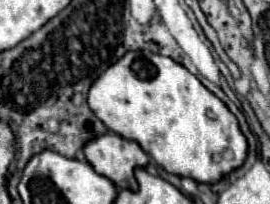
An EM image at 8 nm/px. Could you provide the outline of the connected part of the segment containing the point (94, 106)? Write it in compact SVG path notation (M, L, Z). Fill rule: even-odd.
M128 51L90 85L88 105L110 131L122 135L124 139L136 141L162 169L178 177L192 177L198 183L216 183L230 171L238 169L246 159L248 145L240 133L236 117L200 83L196 75L170 57Z

